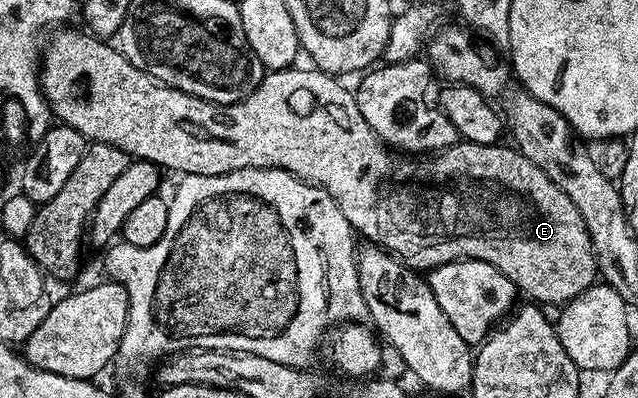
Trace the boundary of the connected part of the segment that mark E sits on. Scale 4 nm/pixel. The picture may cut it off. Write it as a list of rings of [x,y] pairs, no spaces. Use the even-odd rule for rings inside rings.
[[[58,28],[53,31],[50,43],[45,43],[44,49],[40,54],[40,89],[42,95],[46,97],[46,102],[50,106],[51,115],[61,125],[70,126],[76,132],[80,132],[90,142],[103,142],[112,144],[120,148],[131,159],[140,162],[151,162],[156,167],[166,170],[179,170],[179,175],[199,174],[200,176],[220,176],[233,170],[286,170],[294,174],[297,178],[302,178],[306,182],[311,182],[313,186],[319,186],[332,200],[336,200],[336,208],[344,212],[344,220],[359,235],[366,237],[367,243],[381,246],[387,254],[393,254],[395,258],[401,260],[409,269],[415,272],[429,272],[438,266],[443,266],[449,262],[459,262],[465,258],[472,260],[484,260],[492,264],[508,280],[512,280],[515,291],[527,294],[527,299],[535,303],[543,304],[547,302],[555,308],[570,302],[573,298],[580,296],[590,286],[593,286],[599,277],[598,261],[594,258],[592,240],[588,236],[588,228],[576,212],[576,204],[568,200],[568,196],[559,186],[552,184],[528,156],[524,156],[513,145],[495,144],[476,144],[460,140],[455,146],[449,146],[443,150],[436,150],[433,154],[425,156],[403,156],[395,152],[386,143],[379,140],[376,132],[364,120],[364,116],[358,107],[358,99],[355,91],[345,86],[345,81],[339,80],[335,75],[328,74],[324,70],[309,68],[310,70],[298,70],[299,68],[287,68],[285,70],[271,70],[263,77],[262,82],[244,100],[233,102],[231,106],[221,106],[218,102],[209,102],[203,98],[192,96],[183,90],[177,90],[171,86],[166,86],[163,82],[158,82],[151,74],[136,68],[122,55],[121,49],[110,47],[109,41],[103,40],[89,32],[78,30],[66,30],[70,28]]]

